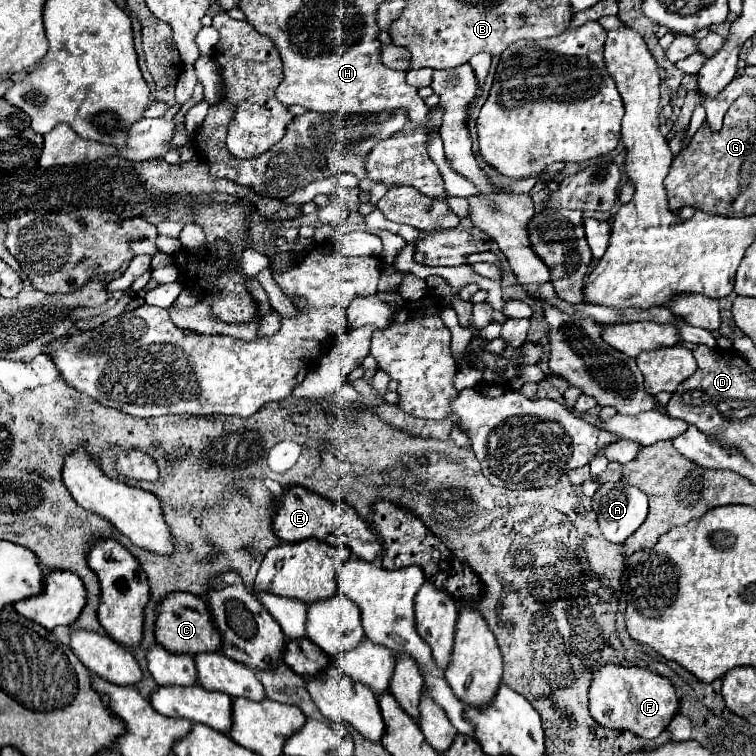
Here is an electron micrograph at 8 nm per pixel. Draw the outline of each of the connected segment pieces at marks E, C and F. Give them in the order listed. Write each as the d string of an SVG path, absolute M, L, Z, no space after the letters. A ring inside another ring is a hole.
M291 487L287 489L285 497L277 501L277 511L273 525L275 533L285 543L299 543L305 539L317 539L327 545L345 545L351 549L353 555L359 559L373 563L383 553L383 543L377 537L377 533L357 515L357 511L343 501L333 501L321 495L315 495L303 487Z
M191 593L167 595L167 599L159 605L155 637L157 637L157 643L163 645L169 653L197 655L203 651L215 653L221 649L221 633L215 627L215 621L213 621L213 615L211 615L207 603L201 597L191 595Z
M605 665L593 677L589 689L589 711L591 717L609 729L633 731L637 737L655 739L679 711L679 699L671 681L663 675L651 673L641 667Z

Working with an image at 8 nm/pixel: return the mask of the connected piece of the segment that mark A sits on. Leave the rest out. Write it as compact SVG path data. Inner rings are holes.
M605 483L593 495L597 523L611 543L623 543L647 517L647 495L623 483Z

